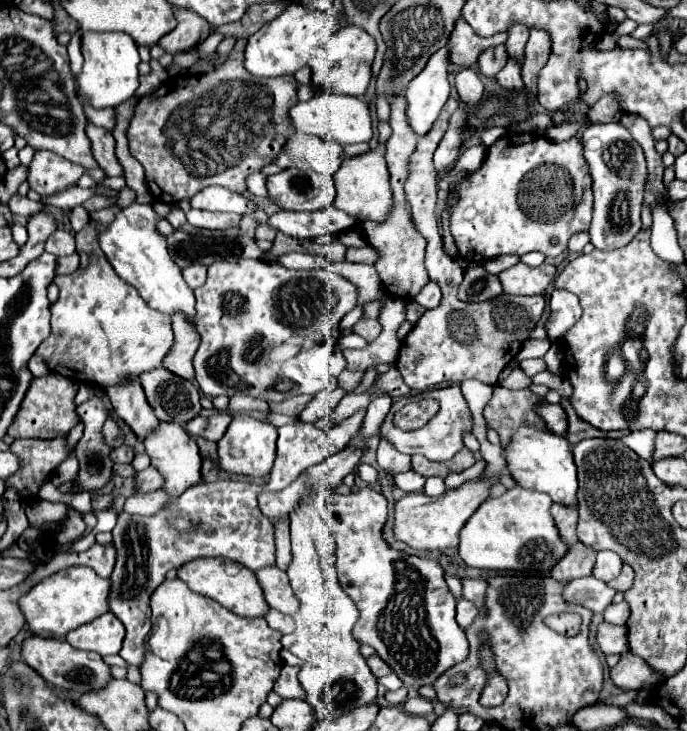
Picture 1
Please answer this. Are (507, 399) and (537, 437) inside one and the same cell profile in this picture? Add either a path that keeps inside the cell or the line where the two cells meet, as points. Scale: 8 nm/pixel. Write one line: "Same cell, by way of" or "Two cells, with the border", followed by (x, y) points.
Two cells, with the border (507, 444), (507, 442), (510, 442), (515, 430), (518, 430), (519, 426), (522, 426), (525, 422), (530, 422), (537, 428), (544, 428), (545, 425)

